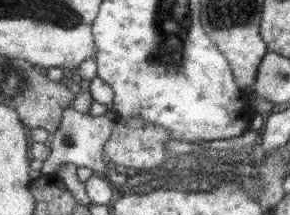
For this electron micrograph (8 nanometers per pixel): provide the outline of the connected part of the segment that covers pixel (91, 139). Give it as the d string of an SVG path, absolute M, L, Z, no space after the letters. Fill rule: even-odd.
M70 105L65 106L56 132L49 134L47 144L50 151L42 163L40 170L42 175L54 173L57 166L63 164L84 166L84 168L90 168L94 174L106 170L106 162L102 162L102 148L104 148L104 140L110 137L114 126L114 112L106 109L104 114L96 118L88 116L88 112L78 112ZM96 118L104 118L104 120L96 120Z

